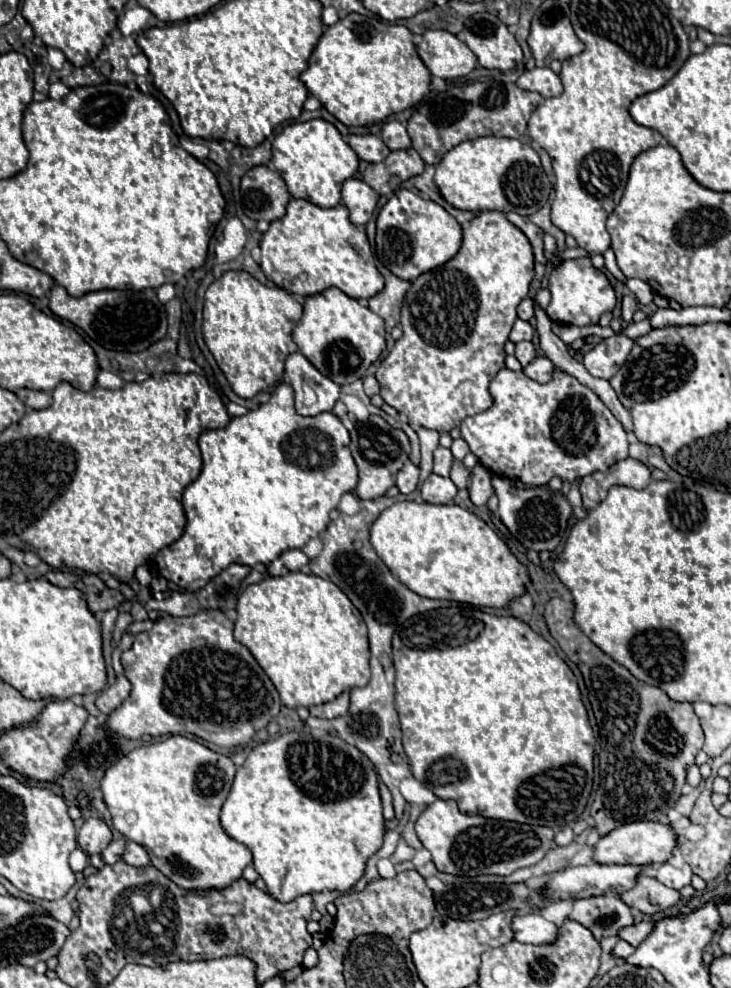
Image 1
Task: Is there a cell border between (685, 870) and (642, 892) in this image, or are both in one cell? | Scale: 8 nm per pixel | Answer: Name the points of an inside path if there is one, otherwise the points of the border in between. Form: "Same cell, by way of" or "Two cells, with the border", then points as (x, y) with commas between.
Two cells, with the border (654, 875), (657, 878), (657, 881), (660, 881), (661, 883), (663, 883), (663, 885), (666, 885), (667, 887), (676, 890), (680, 890)

